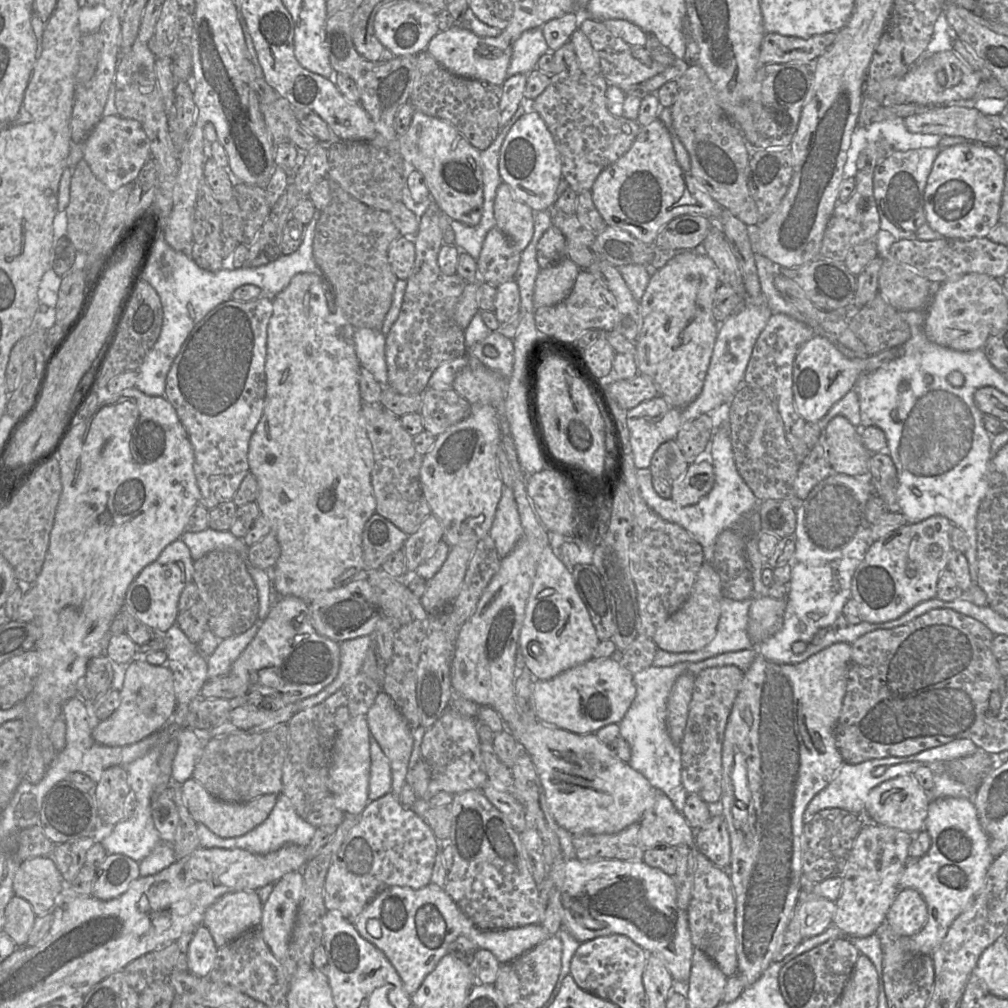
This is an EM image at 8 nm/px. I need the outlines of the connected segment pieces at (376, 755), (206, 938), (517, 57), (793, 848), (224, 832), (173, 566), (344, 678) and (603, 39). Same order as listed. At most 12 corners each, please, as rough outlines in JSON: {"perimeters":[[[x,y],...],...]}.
{"perimeters":[[[370,737],[371,768],[368,797],[391,792],[389,759]],[[198,926],[188,948],[192,974],[207,978],[217,955],[209,930]],[[540,27],[513,45],[506,78],[537,69],[549,47]],[[852,646],[758,655],[722,745],[738,974],[773,962]],[[192,777],[181,784],[191,816],[222,838],[267,819],[278,795],[244,803],[213,797]],[[171,542],[128,585],[127,612],[151,631],[176,623],[194,560]],[[371,635],[340,644],[340,667],[331,684],[297,702],[313,707],[338,691],[362,669]],[[582,16],[578,29],[598,54],[601,75],[621,90],[662,73],[602,20]]]}

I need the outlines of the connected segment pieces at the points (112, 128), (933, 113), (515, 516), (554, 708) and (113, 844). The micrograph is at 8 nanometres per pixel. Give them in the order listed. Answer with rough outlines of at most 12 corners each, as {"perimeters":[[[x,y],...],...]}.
{"perimeters":[[[102,118],[83,160],[111,192],[149,159],[141,124]],[[938,105],[904,118],[912,133],[989,144],[971,106]],[[503,486],[489,536],[501,558],[523,538],[512,487]],[[611,657],[534,681],[545,725],[595,734],[636,696]],[[139,805],[100,843],[140,863],[163,840]]]}

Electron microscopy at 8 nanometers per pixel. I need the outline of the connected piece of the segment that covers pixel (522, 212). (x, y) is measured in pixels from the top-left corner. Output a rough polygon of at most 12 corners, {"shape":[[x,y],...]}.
{"shape":[[501,181],[499,228],[522,252],[534,234],[533,210]]}

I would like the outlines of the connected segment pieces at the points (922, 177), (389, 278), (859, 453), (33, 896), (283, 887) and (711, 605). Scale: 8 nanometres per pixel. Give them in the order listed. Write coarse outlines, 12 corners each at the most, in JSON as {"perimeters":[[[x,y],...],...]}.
{"perimeters":[[[939,146],[892,151],[877,165],[880,229],[917,239]],[[329,179],[313,257],[355,328],[380,330],[402,236]],[[843,416],[824,429],[834,472],[869,472],[872,455]],[[50,857],[19,863],[16,896],[36,917],[67,887]],[[302,871],[274,883],[259,929],[282,964],[302,891]],[[704,562],[683,606],[653,636],[658,649],[696,652],[716,635],[720,577]]]}

